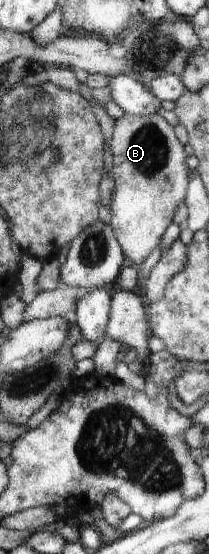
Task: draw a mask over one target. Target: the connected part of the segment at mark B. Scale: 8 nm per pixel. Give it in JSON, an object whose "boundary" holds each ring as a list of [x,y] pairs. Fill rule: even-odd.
{"boundary":[[[157,112],[150,115],[134,115],[131,113],[125,113],[122,117],[115,120],[113,134],[109,141],[108,146],[108,158],[109,158],[109,172],[110,175],[114,178],[115,188],[114,193],[110,202],[110,210],[111,210],[111,226],[114,230],[114,235],[117,237],[118,243],[121,245],[123,254],[127,260],[128,264],[135,265],[136,268],[149,256],[149,253],[160,244],[161,237],[163,233],[167,230],[167,227],[173,222],[174,214],[176,208],[184,202],[184,198],[186,197],[186,188],[188,182],[190,181],[188,170],[188,164],[186,163],[186,158],[188,154],[183,149],[183,145],[175,132],[173,131],[173,127]]]}

